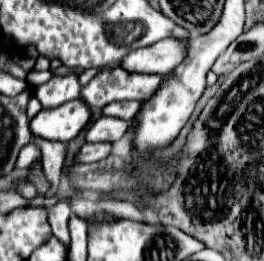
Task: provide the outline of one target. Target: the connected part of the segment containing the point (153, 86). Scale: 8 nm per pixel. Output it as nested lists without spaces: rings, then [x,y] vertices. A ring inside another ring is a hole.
[[[110,67],[98,73],[86,87],[80,91],[80,99],[90,109],[102,109],[112,101],[146,101],[160,85],[162,77],[158,75],[136,75],[122,71],[120,67]]]

